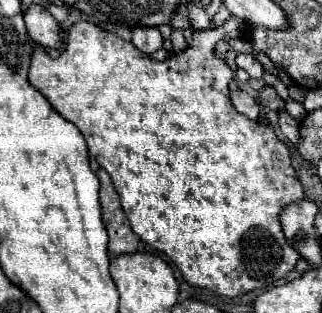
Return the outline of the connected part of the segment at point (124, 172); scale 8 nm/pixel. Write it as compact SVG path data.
M229 17L229 21L225 21L223 25L211 29L211 31L195 31L193 33L193 41L191 45L181 51L175 53L171 57L167 57L165 61L157 63L149 57L145 57L139 49L133 47L133 43L123 41L121 37L107 33L105 29L97 27L91 21L79 21L71 27L69 31L69 39L67 39L67 47L65 51L57 57L51 59L43 47L39 47L31 59L31 69L29 69L29 83L41 91L41 95L51 103L51 107L67 121L71 121L85 137L87 145L89 145L89 155L97 159L97 163L109 173L109 177L113 179L115 191L121 199L121 207L131 223L131 229L153 249L163 251L181 271L183 279L193 285L193 287L203 287L203 289L211 289L217 295L223 297L239 297L245 295L253 289L263 289L267 285L273 285L275 281L283 279L289 271L295 269L295 263L299 261L299 253L287 243L283 229L281 229L281 221L279 215L281 211L291 205L297 203L301 199L305 199L305 189L297 177L297 171L291 165L291 153L289 147L285 143L279 141L279 137L275 135L273 127L261 119L251 121L245 115L237 113L235 107L231 105L229 99L229 81L231 81L231 69L229 65L219 59L213 49L217 45L217 41L221 41L224 37L242 37L245 30L245 23L241 19L233 19Z

